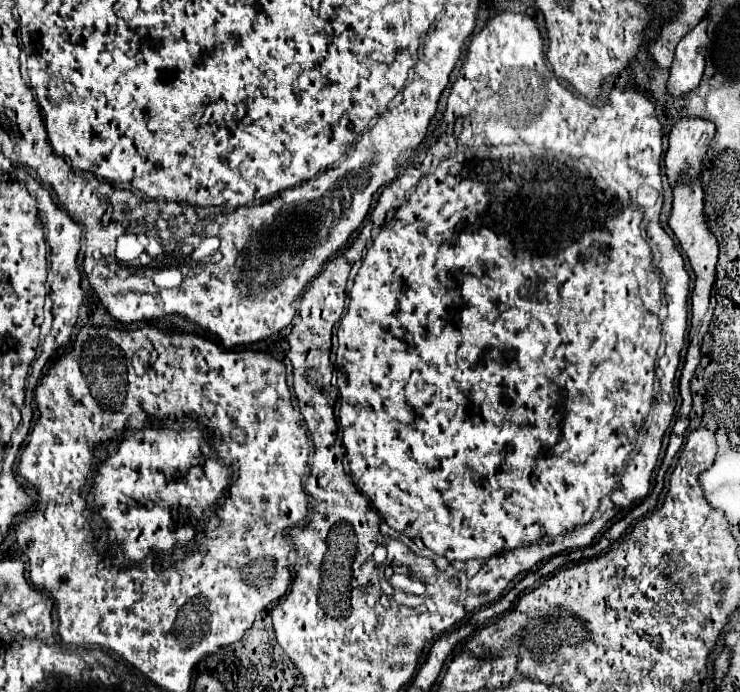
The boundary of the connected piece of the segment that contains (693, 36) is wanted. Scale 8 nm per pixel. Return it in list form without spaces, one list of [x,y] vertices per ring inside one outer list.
[[[704,18],[676,46],[676,58],[670,66],[670,78],[666,84],[670,96],[686,96],[694,88],[698,88],[704,72],[704,52],[708,46],[706,26],[708,20]]]

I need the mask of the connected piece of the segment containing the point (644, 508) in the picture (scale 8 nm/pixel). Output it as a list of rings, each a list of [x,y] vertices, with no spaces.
[[[700,178],[692,184],[692,186],[676,186],[674,188],[674,202],[672,202],[672,212],[670,212],[670,218],[668,218],[668,226],[672,228],[674,236],[678,238],[680,242],[680,248],[686,252],[688,260],[690,260],[690,266],[696,274],[696,280],[694,280],[694,290],[692,290],[692,318],[690,318],[690,346],[688,346],[688,354],[686,354],[686,362],[684,362],[684,368],[682,368],[682,374],[680,374],[680,396],[682,396],[682,406],[678,410],[678,416],[676,416],[676,422],[674,422],[674,428],[670,432],[670,442],[668,442],[668,448],[666,448],[666,456],[664,456],[664,462],[662,462],[655,480],[655,485],[652,493],[648,495],[648,498],[644,498],[636,508],[632,508],[622,520],[614,522],[606,532],[604,532],[604,538],[608,540],[616,540],[634,520],[638,520],[640,516],[644,516],[646,512],[650,512],[654,506],[656,506],[656,500],[664,488],[664,477],[666,471],[672,465],[673,460],[682,447],[684,442],[684,432],[688,428],[688,412],[692,408],[692,396],[690,396],[690,380],[694,376],[694,370],[696,366],[700,364],[700,346],[702,346],[702,338],[704,334],[708,332],[708,324],[712,320],[712,312],[714,312],[714,306],[716,302],[712,302],[712,286],[714,286],[714,280],[716,280],[716,262],[718,262],[718,242],[716,238],[710,234],[708,230],[708,224],[706,224],[706,216],[702,212],[702,206],[704,206],[704,192],[702,192],[702,186],[700,186]]]

